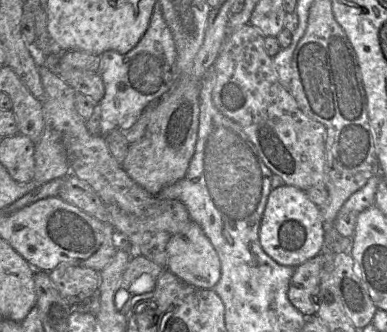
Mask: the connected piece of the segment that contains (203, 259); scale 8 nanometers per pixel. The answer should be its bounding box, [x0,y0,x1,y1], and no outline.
[167,221,221,289]

